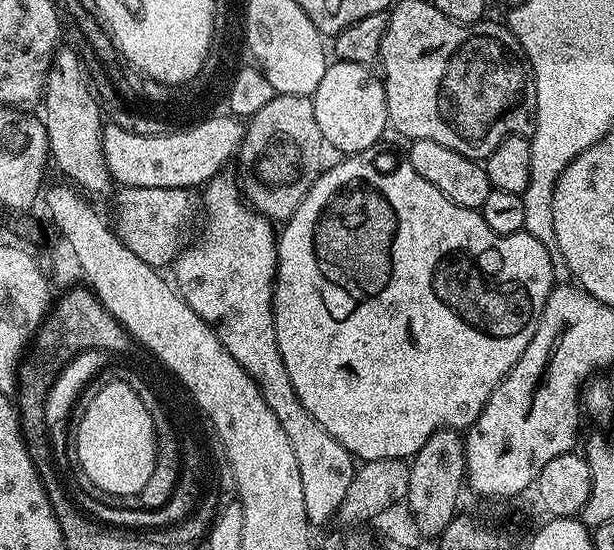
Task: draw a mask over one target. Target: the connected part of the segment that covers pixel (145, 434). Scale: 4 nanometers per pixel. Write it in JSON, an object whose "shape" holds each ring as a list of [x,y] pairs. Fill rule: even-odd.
{"shape":[[[129,382],[123,383],[106,383],[94,396],[90,399],[90,404],[86,407],[86,412],[82,415],[82,420],[78,423],[78,435],[76,431],[76,458],[78,466],[88,477],[91,488],[103,491],[106,495],[130,495],[130,497],[137,497],[140,489],[144,489],[144,484],[148,482],[148,477],[152,477],[152,469],[154,468],[154,458],[158,456],[158,439],[154,436],[154,422],[145,408],[142,395]]]}

